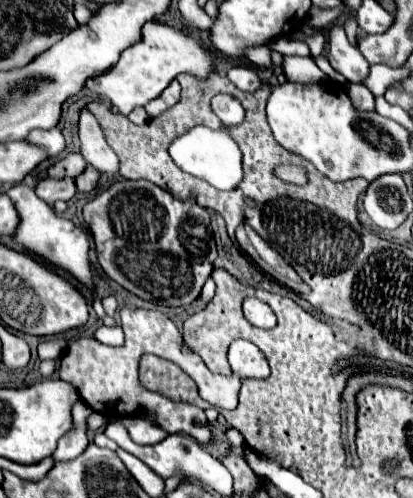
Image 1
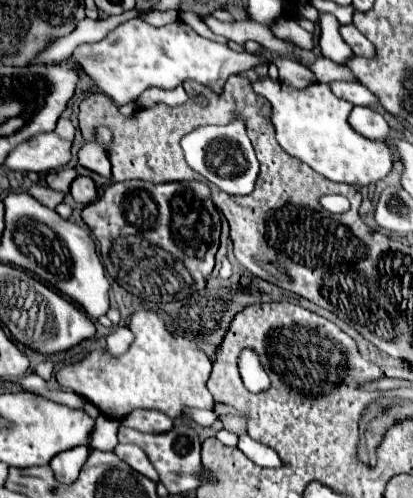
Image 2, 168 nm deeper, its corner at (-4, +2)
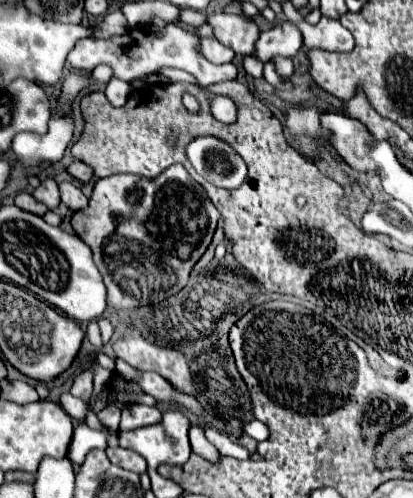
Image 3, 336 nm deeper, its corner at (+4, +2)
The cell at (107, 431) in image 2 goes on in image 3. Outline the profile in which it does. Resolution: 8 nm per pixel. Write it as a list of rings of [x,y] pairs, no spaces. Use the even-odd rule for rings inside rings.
[[[78,423],[68,449],[72,463],[82,463],[92,447],[102,447],[114,433],[110,429],[90,429],[86,423]]]

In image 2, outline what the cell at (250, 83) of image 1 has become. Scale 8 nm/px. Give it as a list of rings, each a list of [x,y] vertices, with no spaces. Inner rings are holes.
[[[262,79],[254,81],[252,87],[258,95],[272,103],[272,121],[280,147],[292,157],[310,165],[320,175],[350,185],[372,185],[390,173],[392,149],[380,141],[360,137],[346,121],[352,111],[352,103],[338,99],[326,83],[314,83],[302,91],[296,91],[280,81]]]

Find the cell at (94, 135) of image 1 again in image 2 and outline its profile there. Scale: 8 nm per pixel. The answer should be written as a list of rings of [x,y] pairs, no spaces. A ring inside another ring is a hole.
[[[104,127],[96,129],[96,141],[82,145],[78,151],[78,163],[102,177],[110,177],[110,161],[108,161],[108,151],[106,145],[112,141],[112,133]]]

